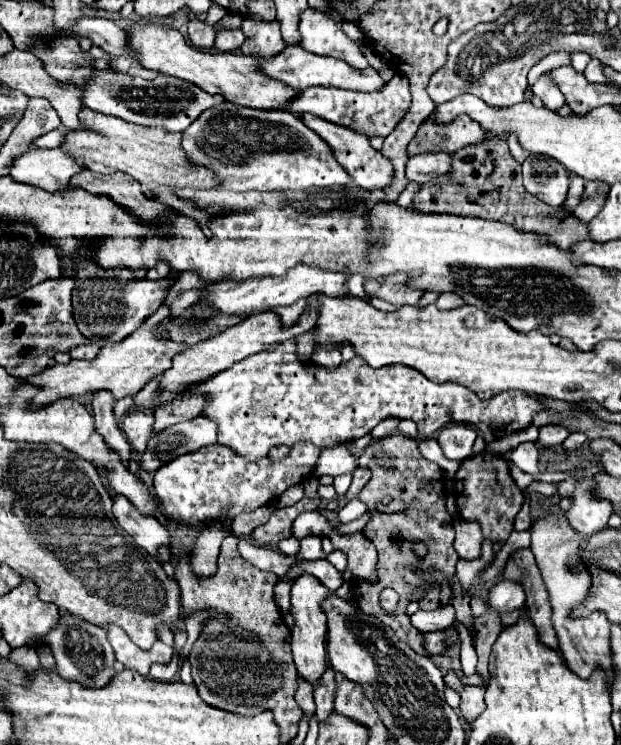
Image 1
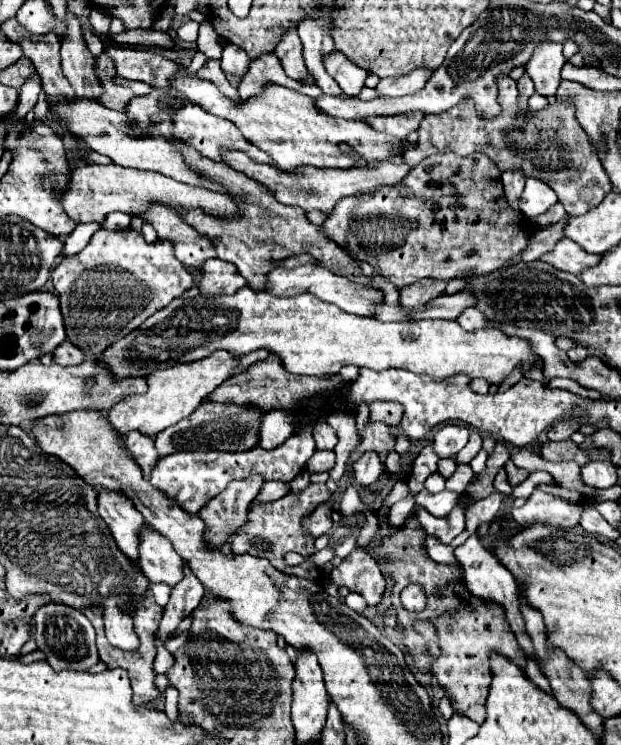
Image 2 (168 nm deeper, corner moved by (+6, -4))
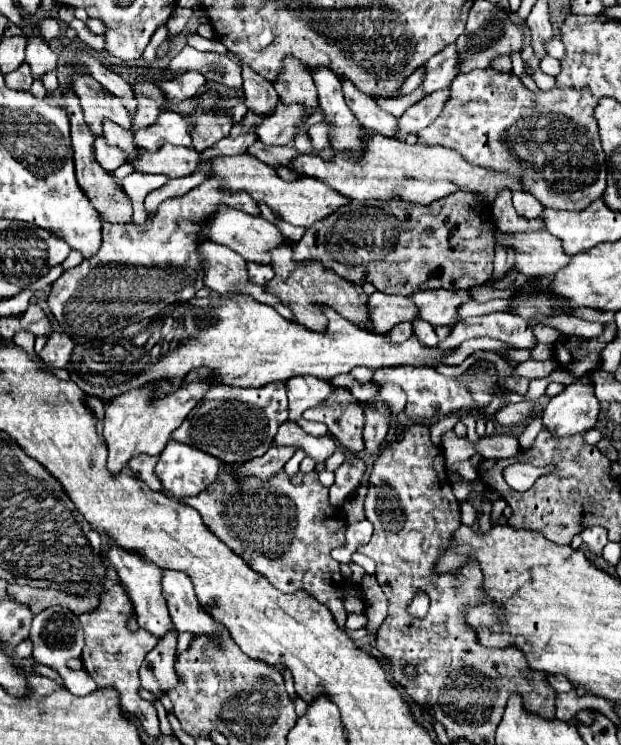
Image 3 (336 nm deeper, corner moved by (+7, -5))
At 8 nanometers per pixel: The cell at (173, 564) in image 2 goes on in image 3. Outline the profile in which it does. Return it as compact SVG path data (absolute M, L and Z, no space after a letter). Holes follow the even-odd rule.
M162 569L162 593L178 631L190 631L194 637L218 631L218 623L200 607L192 581L184 571Z

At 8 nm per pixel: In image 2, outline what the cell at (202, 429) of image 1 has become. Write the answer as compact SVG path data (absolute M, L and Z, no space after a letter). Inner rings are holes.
M203 402L193 416L165 428L161 436L155 436L155 448L159 456L167 456L181 450L221 450L221 452L247 452L259 444L261 408L257 404L219 404Z

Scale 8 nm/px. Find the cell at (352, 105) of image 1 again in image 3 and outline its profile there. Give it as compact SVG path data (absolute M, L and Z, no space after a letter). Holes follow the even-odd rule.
M442 89L442 91L426 95L424 99L414 103L412 107L408 107L406 113L402 117L398 117L400 133L402 135L418 133L420 129L432 125L432 121L436 121L436 117L440 115L448 97L450 97L450 89Z

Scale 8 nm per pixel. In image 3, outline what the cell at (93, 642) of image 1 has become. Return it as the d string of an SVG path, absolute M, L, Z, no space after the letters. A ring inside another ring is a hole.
M48 607L48 609L40 611L38 615L34 615L32 627L30 627L30 641L34 643L34 651L32 651L34 661L56 669L72 693L86 695L86 693L92 693L92 689L96 689L92 679L90 679L90 683L84 683L86 673L80 673L80 671L74 671L68 667L68 661L80 659L80 653L84 649L84 629L80 629L80 621L70 609Z

